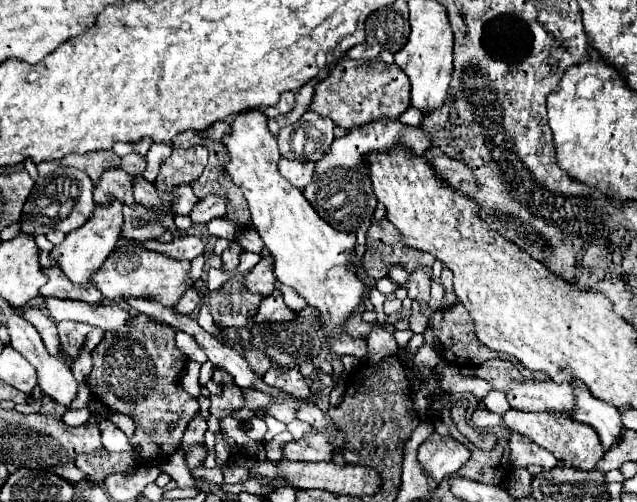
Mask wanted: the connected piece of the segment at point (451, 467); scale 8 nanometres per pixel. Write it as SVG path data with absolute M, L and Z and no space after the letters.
M437 432L431 434L419 448L419 462L425 468L425 474L435 482L441 482L445 476L455 474L461 466L467 464L471 452L451 436L441 436Z

